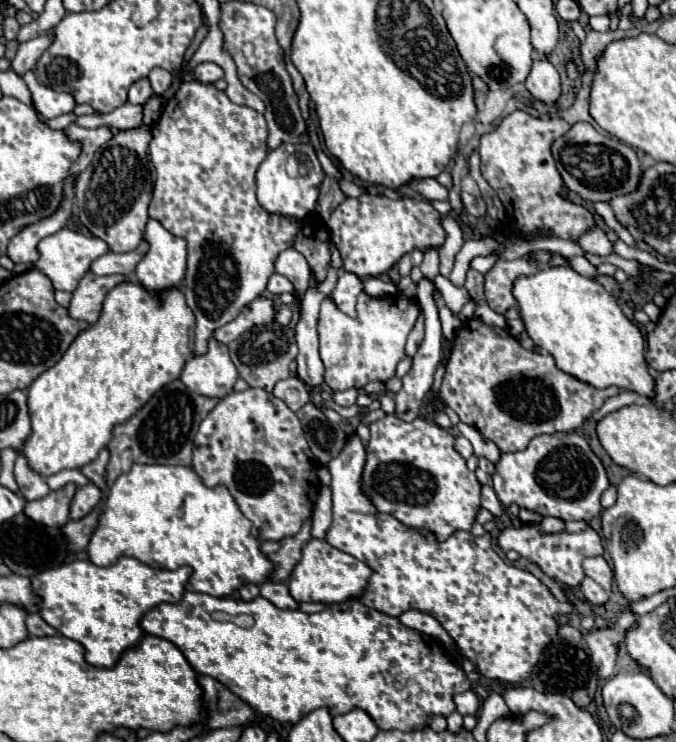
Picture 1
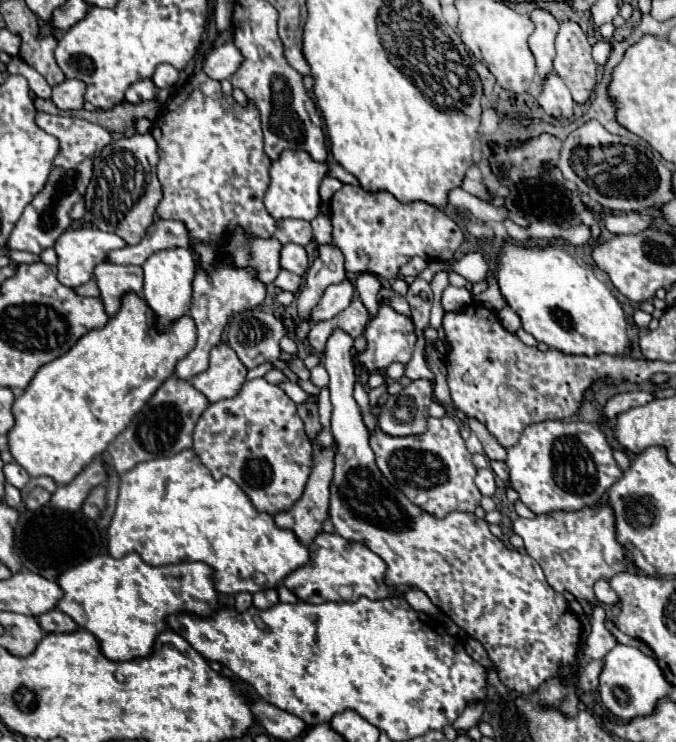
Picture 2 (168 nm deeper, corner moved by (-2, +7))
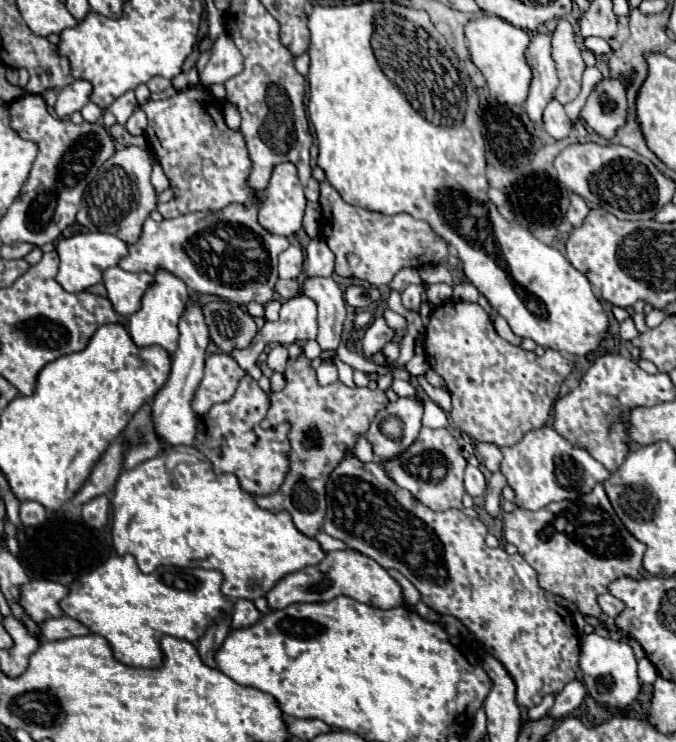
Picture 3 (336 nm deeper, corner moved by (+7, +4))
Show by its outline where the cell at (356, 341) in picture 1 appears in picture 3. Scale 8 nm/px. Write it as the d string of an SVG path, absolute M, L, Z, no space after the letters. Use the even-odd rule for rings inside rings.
M382 316L374 318L364 328L364 336L362 336L362 352L364 352L364 356L374 358L378 352L382 352L382 348L386 344L392 342L392 336L396 336L396 332L388 326L388 322Z

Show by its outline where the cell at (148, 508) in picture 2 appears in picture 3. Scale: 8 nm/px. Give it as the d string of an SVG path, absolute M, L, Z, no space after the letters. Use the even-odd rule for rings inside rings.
M184 446L184 452L190 454L190 456L194 456L196 460L194 460L194 462L180 462L180 464L176 464L172 470L168 470L168 468L166 468L166 458L168 458L168 454L164 452L164 454L156 456L156 458L152 458L152 460L142 462L142 464L136 466L134 470L124 470L124 472L118 476L116 486L114 486L114 494L112 494L112 500L110 500L110 504L112 504L112 546L114 546L114 550L116 550L118 554L126 554L126 552L132 554L144 574L154 572L158 566L180 566L180 568L188 568L188 566L198 564L198 568L222 572L222 576L224 576L222 592L224 592L224 596L228 596L230 600L238 600L238 598L256 600L256 598L260 598L260 596L266 596L266 592L270 592L272 586L274 586L280 578L284 578L286 574L298 572L298 570L302 570L302 568L306 568L306 566L316 566L316 564L324 558L324 552L320 550L318 542L316 542L314 538L308 538L308 536L304 536L302 532L298 532L288 512L272 514L272 512L268 512L268 510L258 508L256 502L254 502L254 498L240 488L238 478L236 478L234 474L220 474L220 476L216 476L216 474L212 472L212 466L210 466L208 458L206 458L202 452L198 452L198 450L192 448L192 446Z

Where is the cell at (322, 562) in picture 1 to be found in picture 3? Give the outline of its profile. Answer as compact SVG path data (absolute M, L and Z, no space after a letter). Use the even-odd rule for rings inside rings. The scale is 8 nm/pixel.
M350 548L326 552L324 560L318 566L304 568L300 572L284 576L284 580L280 580L276 588L272 588L272 592L266 594L266 600L270 608L276 610L276 608L286 608L288 604L296 604L296 602L330 602L342 594L376 608L394 608L394 606L404 604L398 582L390 578L390 574L376 560Z

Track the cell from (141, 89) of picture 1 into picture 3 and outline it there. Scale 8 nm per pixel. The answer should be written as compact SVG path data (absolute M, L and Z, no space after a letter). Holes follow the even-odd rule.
M132 90L126 92L126 94L122 94L120 98L116 98L116 100L108 106L108 110L116 116L116 120L118 120L120 124L124 124L124 122L130 118L130 114L134 112L134 108L136 108L136 96L134 96Z

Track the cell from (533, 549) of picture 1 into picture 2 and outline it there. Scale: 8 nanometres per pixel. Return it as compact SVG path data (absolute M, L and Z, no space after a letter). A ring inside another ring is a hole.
M591 505L579 511L555 511L555 515L537 515L533 519L519 517L513 531L525 541L525 551L541 565L547 583L563 593L569 591L577 599L595 603L593 585L599 579L611 579L625 571L625 547L617 541L615 513L609 505Z

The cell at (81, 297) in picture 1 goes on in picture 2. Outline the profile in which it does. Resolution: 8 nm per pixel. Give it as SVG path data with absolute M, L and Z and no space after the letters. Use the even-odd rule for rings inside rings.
M105 261L95 267L95 279L109 317L119 311L121 299L127 293L141 295L143 291L143 269L137 265L115 265Z

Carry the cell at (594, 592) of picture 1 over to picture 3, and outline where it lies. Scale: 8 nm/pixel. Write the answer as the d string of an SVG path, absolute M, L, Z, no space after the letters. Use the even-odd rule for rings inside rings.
M608 592L598 596L598 604L600 604L602 612L604 612L604 614L608 614L610 618L616 618L616 616L624 610L624 604L622 604L618 598L614 598L612 594L608 594Z

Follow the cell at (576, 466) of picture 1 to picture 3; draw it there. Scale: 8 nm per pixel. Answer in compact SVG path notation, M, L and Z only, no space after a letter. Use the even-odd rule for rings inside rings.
M552 426L526 432L524 438L508 448L502 448L504 460L500 472L506 476L508 486L514 490L514 504L524 510L540 510L550 502L578 500L592 492L596 484L608 480L610 472L588 450L576 448L570 440L564 440Z

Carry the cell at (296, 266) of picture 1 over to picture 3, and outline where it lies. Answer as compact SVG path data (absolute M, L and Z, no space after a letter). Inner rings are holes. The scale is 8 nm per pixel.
M290 246L278 256L278 272L280 278L300 278L304 268L304 254L300 246Z

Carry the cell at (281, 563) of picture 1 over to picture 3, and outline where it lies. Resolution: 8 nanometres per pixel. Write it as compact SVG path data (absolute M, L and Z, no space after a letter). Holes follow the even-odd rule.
M302 354L296 362L288 360L286 366L286 388L270 394L270 410L264 418L262 426L276 426L280 422L290 422L290 472L280 486L280 490L272 496L254 496L256 504L268 512L288 512L294 520L294 526L306 534L316 536L322 530L324 514L326 514L326 498L324 484L328 474L338 466L338 462L352 452L356 438L366 434L372 418L386 406L386 394L370 388L348 388L340 380L330 386L318 386L316 372L310 366L310 360Z

